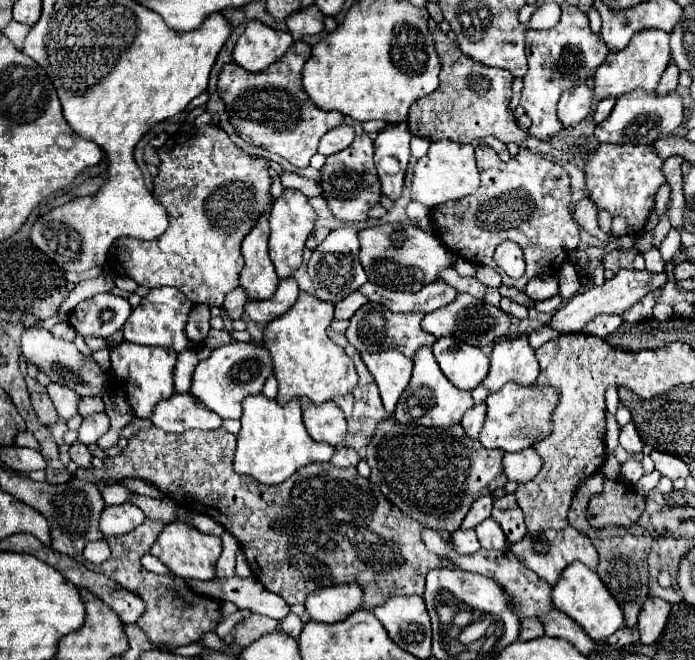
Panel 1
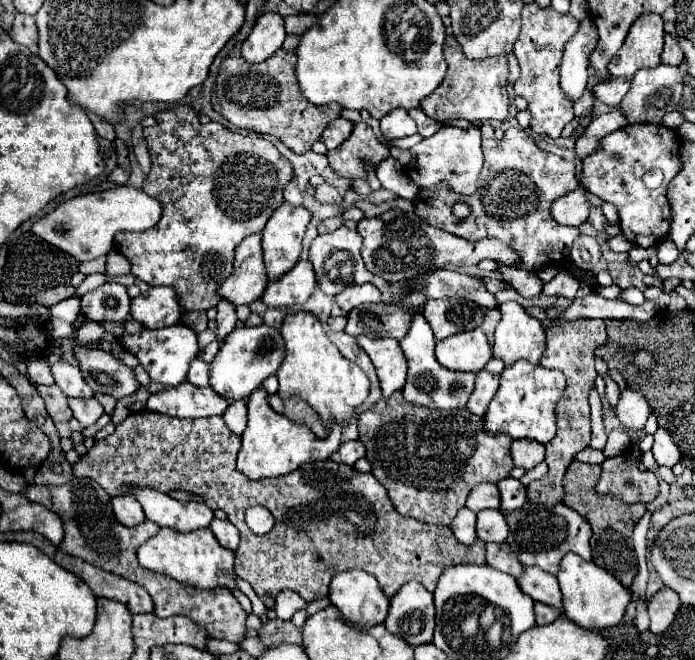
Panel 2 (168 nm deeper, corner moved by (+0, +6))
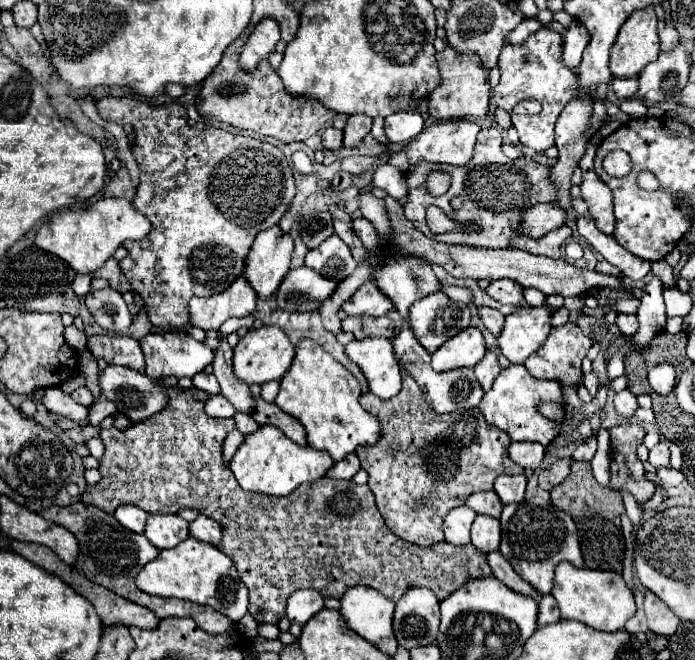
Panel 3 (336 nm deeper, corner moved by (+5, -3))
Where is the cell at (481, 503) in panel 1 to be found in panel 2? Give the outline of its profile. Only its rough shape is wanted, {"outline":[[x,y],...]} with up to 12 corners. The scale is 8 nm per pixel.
{"outline":[[491,483],[473,487],[467,507],[473,513],[499,509],[499,489]]}

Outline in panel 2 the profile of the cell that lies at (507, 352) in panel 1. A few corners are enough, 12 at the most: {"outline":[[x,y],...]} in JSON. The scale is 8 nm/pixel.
{"outline":[[515,301],[493,337],[493,357],[511,367],[519,359],[539,365],[543,325]]}

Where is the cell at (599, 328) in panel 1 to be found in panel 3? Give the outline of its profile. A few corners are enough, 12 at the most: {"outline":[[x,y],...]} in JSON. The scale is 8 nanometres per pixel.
{"outline":[[618,314],[620,334],[632,336],[638,330],[636,314]]}

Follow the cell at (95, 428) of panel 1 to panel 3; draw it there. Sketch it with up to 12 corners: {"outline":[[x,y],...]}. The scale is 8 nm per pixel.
{"outline":[[60,386],[44,390],[48,412],[70,420],[88,418],[88,408],[74,402]]}

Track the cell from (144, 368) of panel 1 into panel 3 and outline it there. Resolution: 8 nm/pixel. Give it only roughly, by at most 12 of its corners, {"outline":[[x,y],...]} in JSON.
{"outline":[[182,330],[140,340],[150,378],[194,376],[214,350]]}

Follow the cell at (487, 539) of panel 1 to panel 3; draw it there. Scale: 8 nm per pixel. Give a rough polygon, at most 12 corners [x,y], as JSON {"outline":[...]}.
{"outline":[[476,516],[470,542],[480,552],[500,546],[500,522]]}

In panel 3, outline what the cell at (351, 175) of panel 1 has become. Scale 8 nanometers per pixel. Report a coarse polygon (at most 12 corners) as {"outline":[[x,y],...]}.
{"outline":[[348,116],[344,146],[356,146],[370,132],[372,118]]}

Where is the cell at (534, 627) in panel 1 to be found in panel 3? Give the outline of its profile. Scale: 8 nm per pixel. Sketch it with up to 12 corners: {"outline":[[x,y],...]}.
{"outline":[[552,594],[540,598],[538,624],[554,624],[560,610]]}

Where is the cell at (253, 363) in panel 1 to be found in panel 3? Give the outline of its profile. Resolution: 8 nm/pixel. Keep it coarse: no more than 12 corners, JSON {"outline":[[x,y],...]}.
{"outline":[[280,326],[252,328],[234,348],[236,378],[280,380],[294,344]]}

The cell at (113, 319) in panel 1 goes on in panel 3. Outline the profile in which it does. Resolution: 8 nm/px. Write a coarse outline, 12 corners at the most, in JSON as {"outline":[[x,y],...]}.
{"outline":[[112,288],[86,294],[96,324],[126,332],[132,324],[122,294]]}

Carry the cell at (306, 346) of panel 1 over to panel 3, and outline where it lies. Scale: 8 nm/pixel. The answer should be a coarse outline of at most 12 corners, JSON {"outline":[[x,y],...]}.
{"outline":[[298,344],[276,404],[338,462],[382,438],[358,380]]}

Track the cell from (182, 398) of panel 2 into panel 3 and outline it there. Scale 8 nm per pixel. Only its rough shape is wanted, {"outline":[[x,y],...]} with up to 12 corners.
{"outline":[[222,394],[210,396],[206,412],[216,418],[230,418],[236,408]]}

